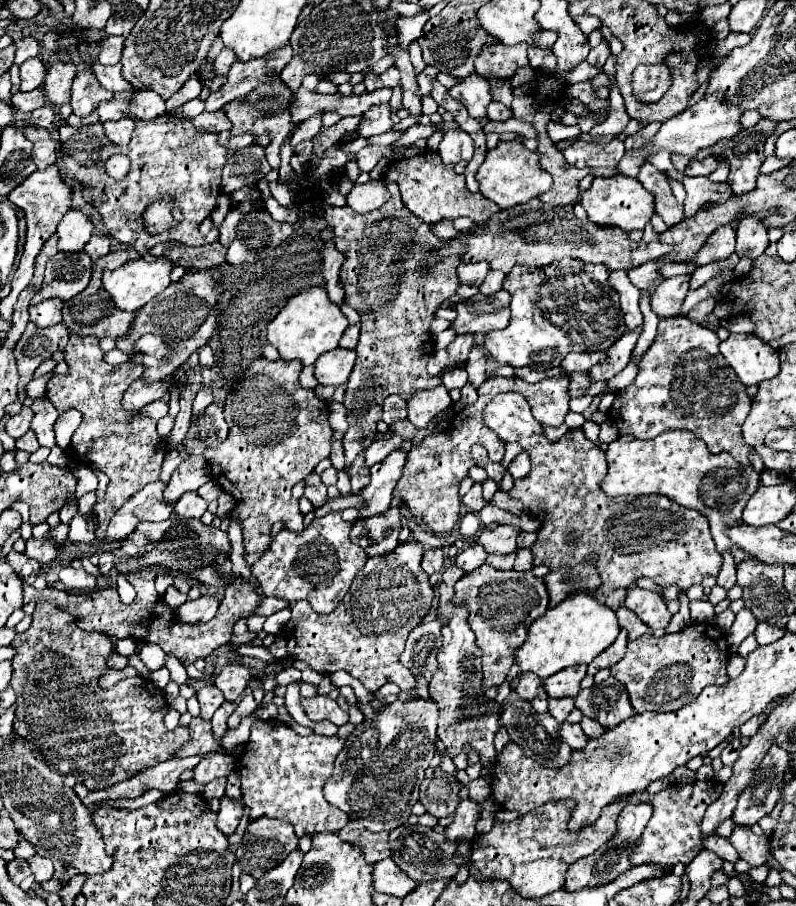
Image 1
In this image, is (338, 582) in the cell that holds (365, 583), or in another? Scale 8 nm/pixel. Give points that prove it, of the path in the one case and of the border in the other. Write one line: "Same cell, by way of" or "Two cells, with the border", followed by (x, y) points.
Two cells, with the border (336, 610), (343, 603), (344, 596), (347, 596), (352, 582), (355, 580), (358, 572), (364, 567), (364, 564), (369, 560), (369, 557)

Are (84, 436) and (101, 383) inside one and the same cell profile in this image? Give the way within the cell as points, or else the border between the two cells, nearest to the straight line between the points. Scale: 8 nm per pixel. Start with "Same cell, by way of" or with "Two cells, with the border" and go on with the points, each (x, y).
Same cell, by way of (94, 409)

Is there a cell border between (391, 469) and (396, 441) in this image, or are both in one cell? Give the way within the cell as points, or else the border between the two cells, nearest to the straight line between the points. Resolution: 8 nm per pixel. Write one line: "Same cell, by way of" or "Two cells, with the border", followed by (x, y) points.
Two cells, with the border (370, 467), (385, 460), (392, 450), (400, 448)

